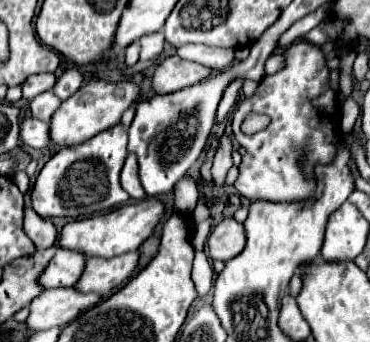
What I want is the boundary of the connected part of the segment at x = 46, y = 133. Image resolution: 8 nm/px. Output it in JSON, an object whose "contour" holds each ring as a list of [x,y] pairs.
{"contour":[[[34,117],[24,119],[24,123],[20,125],[20,137],[24,139],[24,143],[28,147],[34,147],[34,149],[42,149],[42,147],[48,147],[52,143],[48,123],[38,121]]]}

